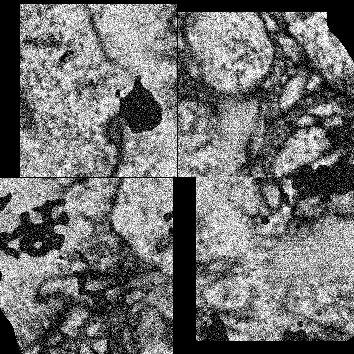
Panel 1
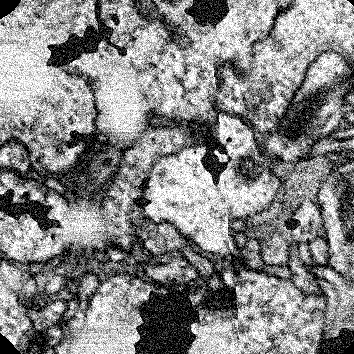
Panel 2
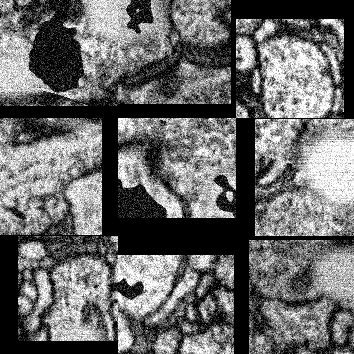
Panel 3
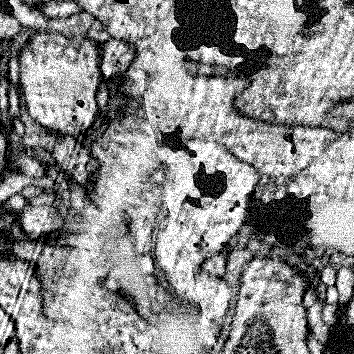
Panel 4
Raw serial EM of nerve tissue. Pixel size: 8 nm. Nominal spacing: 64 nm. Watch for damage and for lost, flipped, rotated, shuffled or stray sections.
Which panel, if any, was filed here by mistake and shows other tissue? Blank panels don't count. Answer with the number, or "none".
none

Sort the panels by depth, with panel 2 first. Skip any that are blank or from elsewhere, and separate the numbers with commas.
2, 1, 4, 3

